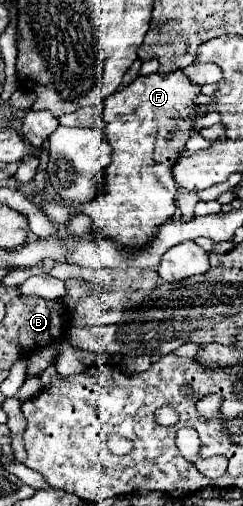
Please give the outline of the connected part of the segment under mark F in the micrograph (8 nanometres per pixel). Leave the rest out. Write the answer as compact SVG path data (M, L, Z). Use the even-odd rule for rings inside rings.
M176 69L176 71L170 71L168 75L158 75L158 73L152 73L152 75L140 75L140 77L136 77L130 85L126 85L126 87L120 89L120 91L116 91L114 95L110 95L110 97L104 101L104 123L106 123L106 131L104 131L104 133L106 133L106 139L108 139L108 143L110 143L110 147L112 147L112 163L110 163L108 169L106 169L104 191L100 193L100 197L96 197L96 201L92 201L92 203L88 203L88 205L80 205L80 207L76 207L76 211L86 213L86 215L92 217L92 221L94 221L94 231L96 231L98 235L104 233L104 237L114 239L116 243L120 243L120 245L126 247L126 249L142 247L142 245L154 235L154 231L156 231L158 225L162 225L164 221L168 221L168 219L172 219L172 217L176 215L176 207L174 207L176 181L174 181L174 175L172 175L172 167L174 167L174 161L178 159L178 155L182 153L186 141L196 133L196 131L194 131L194 121L200 117L198 111L202 109L202 105L196 105L194 99L200 95L200 89L202 89L200 85L192 83L192 81L188 79L188 75L184 75L184 69Z

